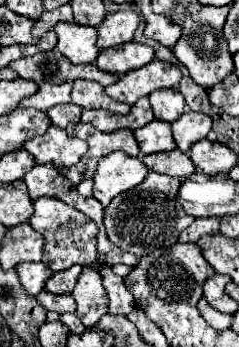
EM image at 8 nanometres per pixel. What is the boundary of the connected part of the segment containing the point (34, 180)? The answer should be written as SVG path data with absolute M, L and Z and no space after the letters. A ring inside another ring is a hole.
M52 163L46 165L36 165L32 167L26 175L24 175L24 183L28 187L28 195L32 201L40 199L40 197L54 197L60 201L66 201L70 205L74 205L76 195L70 195L70 191L74 191L74 185L64 179L56 167L52 167Z

